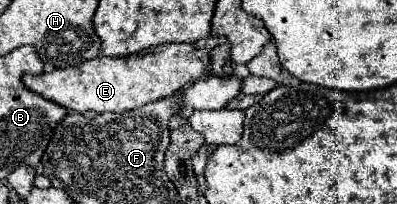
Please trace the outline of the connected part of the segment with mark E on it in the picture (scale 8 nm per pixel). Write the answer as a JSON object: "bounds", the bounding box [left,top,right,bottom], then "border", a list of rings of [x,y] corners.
{"bounds":[23,44,211,112],"border":[[[159,44],[125,58],[107,58],[97,56],[79,66],[55,68],[39,76],[25,74],[23,84],[35,94],[57,102],[65,110],[73,112],[125,112],[137,106],[143,106],[153,100],[167,98],[181,88],[197,82],[209,74],[211,56],[207,48],[193,48],[191,44]]]}

